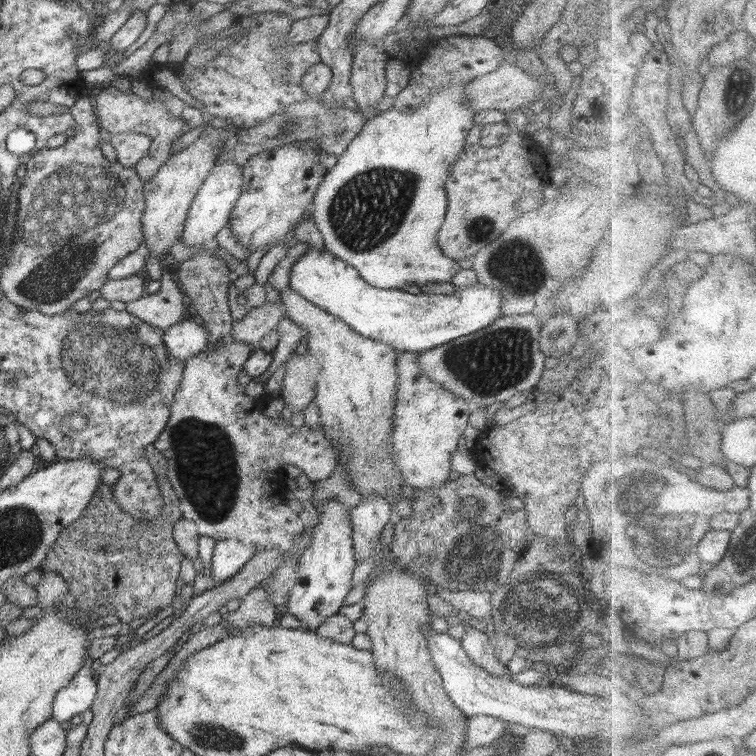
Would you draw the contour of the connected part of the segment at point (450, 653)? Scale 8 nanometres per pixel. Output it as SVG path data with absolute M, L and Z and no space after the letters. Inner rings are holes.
M422 625L421 631L427 636L429 649L431 650L431 659L442 676L442 686L446 694L452 699L452 702L465 714L466 717L472 715L493 716L507 723L521 724L529 728L540 728L546 732L560 732L573 737L600 736L600 718L602 718L602 702L592 696L582 696L576 692L569 692L568 688L561 686L558 682L546 688L540 686L521 686L513 680L506 680L502 676L492 676L487 670L480 668L463 649L461 641L452 638L448 633L438 633L428 625Z

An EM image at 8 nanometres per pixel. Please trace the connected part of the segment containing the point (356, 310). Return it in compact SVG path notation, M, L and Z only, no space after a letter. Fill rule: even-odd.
M310 247L292 264L289 287L302 298L344 321L360 336L384 342L398 352L424 352L456 338L477 333L501 314L499 290L476 285L458 287L450 294L386 290L370 286L357 269L324 247Z

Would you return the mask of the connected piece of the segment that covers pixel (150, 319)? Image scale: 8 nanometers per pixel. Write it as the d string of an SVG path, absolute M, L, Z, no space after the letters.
M170 251L164 253L160 261L164 269L160 279L160 290L151 295L145 294L138 300L127 302L125 311L165 333L168 328L186 319L191 309L186 301L186 294L182 293L178 284L172 279Z

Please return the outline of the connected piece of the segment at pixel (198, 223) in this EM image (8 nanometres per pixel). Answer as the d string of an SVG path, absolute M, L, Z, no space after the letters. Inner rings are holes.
M218 162L190 205L181 238L186 246L201 246L214 240L219 230L229 224L229 218L242 190L242 166L231 162Z

